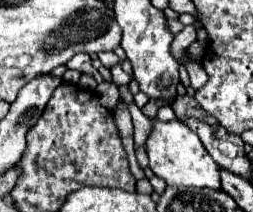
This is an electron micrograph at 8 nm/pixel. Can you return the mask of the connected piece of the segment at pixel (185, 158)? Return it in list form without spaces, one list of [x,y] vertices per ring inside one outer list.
[[[152,119],[154,131],[146,141],[146,151],[150,159],[150,169],[154,175],[162,177],[172,187],[208,187],[208,189],[222,189],[220,183],[220,167],[214,163],[214,159],[206,153],[204,145],[200,143],[198,135],[186,127],[184,121],[168,121],[160,123],[158,119]]]

